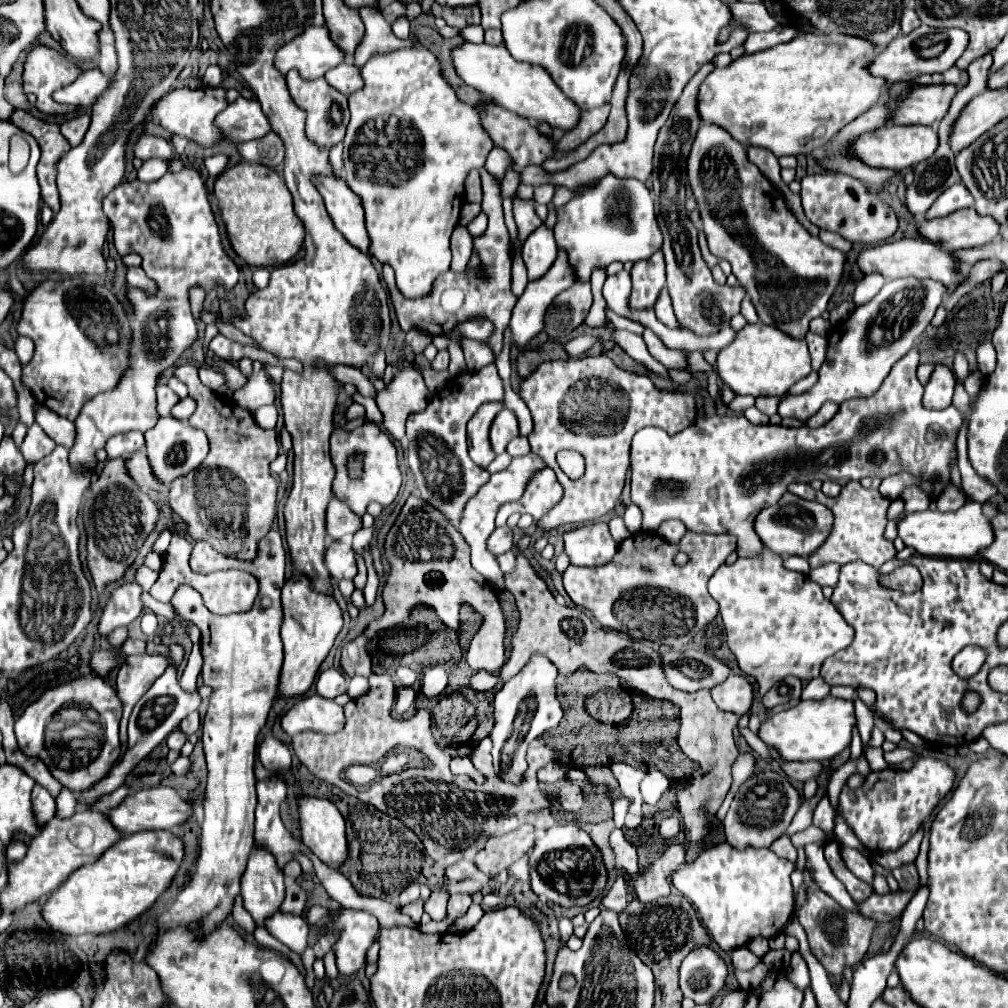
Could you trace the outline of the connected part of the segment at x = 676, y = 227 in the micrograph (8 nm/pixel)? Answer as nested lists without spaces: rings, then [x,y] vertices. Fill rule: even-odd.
[[[713,61],[705,63],[699,73],[687,83],[683,95],[675,103],[667,123],[659,131],[657,143],[655,143],[655,165],[653,165],[653,201],[655,201],[655,213],[659,227],[663,231],[663,255],[667,263],[667,287],[673,299],[675,317],[679,321],[681,329],[689,329],[695,335],[713,335],[721,329],[729,327],[731,317],[739,313],[741,301],[745,297],[745,289],[741,285],[729,287],[719,285],[711,269],[701,257],[699,245],[697,245],[697,229],[691,223],[687,209],[685,209],[685,187],[687,187],[687,157],[691,151],[691,143],[695,139],[697,129],[701,127],[701,117],[697,111],[697,95],[699,87],[705,81],[705,77],[715,69]]]

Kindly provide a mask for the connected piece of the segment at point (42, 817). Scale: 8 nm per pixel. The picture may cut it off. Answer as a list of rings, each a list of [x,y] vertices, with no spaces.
[[[35,785],[31,803],[33,803],[35,821],[39,821],[39,831],[41,831],[43,825],[47,825],[47,821],[55,815],[55,799],[47,793],[47,789],[43,789],[41,785]]]

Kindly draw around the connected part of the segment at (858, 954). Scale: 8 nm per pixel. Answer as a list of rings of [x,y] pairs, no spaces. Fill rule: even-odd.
[[[805,871],[805,883],[809,885],[809,901],[797,911],[797,919],[801,923],[801,927],[807,933],[807,941],[809,941],[809,949],[811,953],[817,957],[817,961],[825,967],[833,989],[839,987],[839,983],[843,981],[843,971],[847,967],[855,967],[857,963],[863,961],[867,949],[869,949],[869,941],[871,941],[871,933],[875,931],[877,923],[869,917],[863,917],[859,913],[851,913],[841,909],[839,903],[835,903],[827,893],[823,893],[813,879],[809,877],[809,873]]]

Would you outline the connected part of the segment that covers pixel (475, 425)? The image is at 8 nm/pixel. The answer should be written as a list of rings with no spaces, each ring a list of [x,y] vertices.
[[[503,401],[481,405],[479,411],[471,417],[471,421],[467,425],[469,455],[481,467],[487,467],[495,459],[495,451],[491,449],[491,443],[489,443],[489,427],[491,427],[491,421],[495,419],[495,415],[503,407],[505,407]]]

